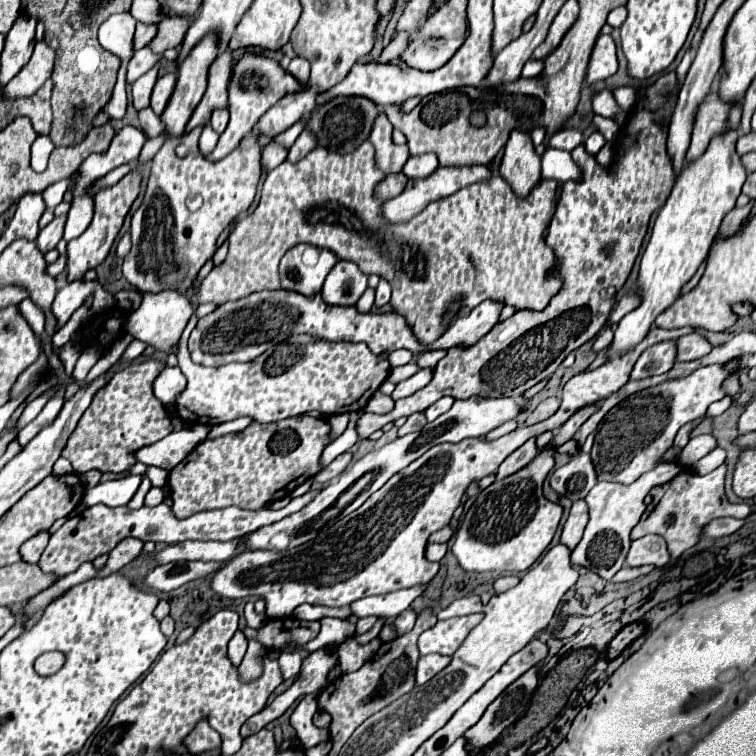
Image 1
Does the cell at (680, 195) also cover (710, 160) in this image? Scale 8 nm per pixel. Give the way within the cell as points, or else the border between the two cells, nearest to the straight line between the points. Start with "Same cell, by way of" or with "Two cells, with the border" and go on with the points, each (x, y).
Same cell, by way of (697, 182)

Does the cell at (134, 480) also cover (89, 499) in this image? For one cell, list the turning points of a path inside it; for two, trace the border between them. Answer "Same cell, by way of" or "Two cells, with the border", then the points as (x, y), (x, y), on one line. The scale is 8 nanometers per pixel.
Same cell, by way of (111, 489)

